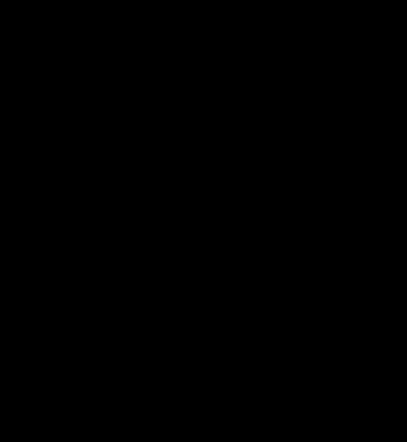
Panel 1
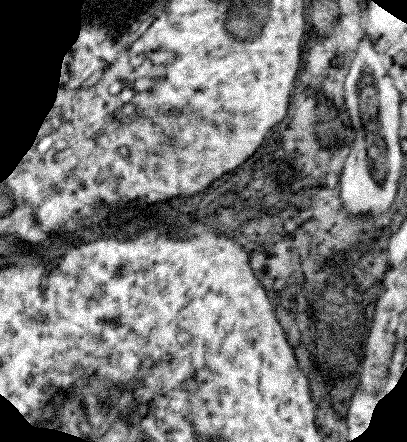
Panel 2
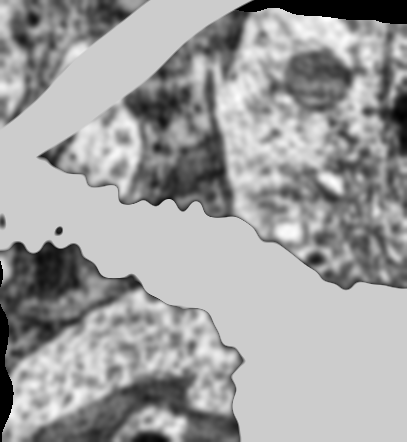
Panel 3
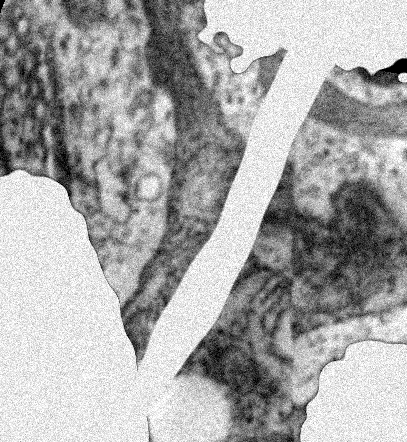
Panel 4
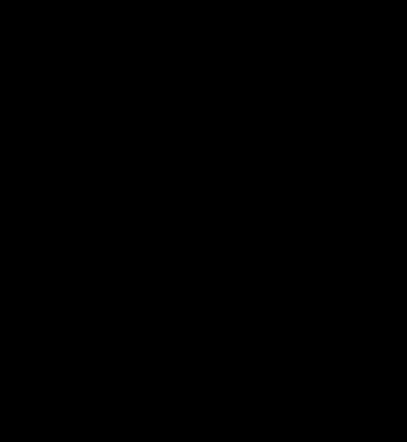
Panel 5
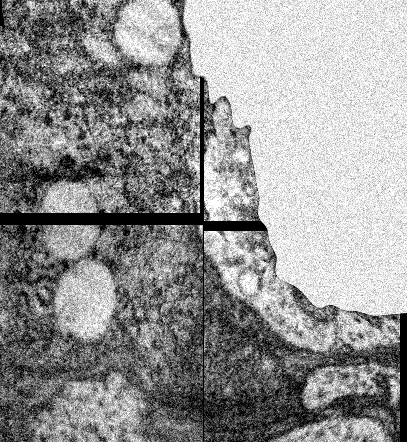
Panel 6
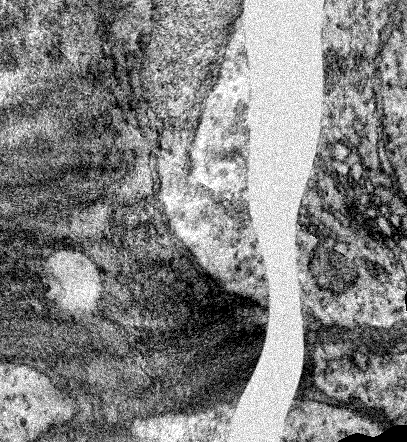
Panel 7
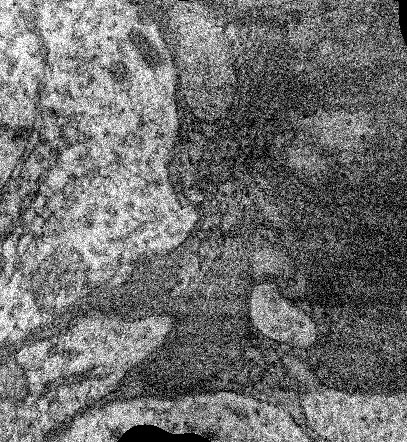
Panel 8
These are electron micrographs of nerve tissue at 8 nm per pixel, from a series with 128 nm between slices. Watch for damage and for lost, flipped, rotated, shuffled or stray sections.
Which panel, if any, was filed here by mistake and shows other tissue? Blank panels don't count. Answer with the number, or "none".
none

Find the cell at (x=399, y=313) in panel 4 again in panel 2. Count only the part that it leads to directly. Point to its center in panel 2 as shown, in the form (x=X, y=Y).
(x=371, y=99)

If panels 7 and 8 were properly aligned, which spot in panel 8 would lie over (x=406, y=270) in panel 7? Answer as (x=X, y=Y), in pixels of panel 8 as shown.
(x=13, y=275)

